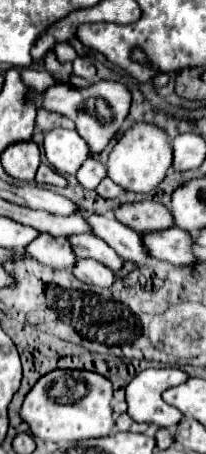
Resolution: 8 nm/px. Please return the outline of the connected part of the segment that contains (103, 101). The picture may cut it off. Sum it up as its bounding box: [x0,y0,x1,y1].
[27,80,131,154]

